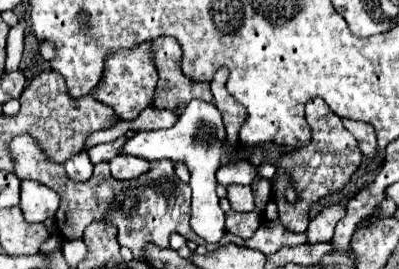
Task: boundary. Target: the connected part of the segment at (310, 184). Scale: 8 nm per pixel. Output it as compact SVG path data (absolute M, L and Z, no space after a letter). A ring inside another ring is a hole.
M316 97L306 103L306 119L312 129L312 143L302 149L290 151L276 161L276 179L278 181L272 191L274 201L278 205L280 221L284 223L284 227L288 231L296 231L296 233L306 231L306 227L310 223L310 211L318 205L318 201L322 197L340 193L362 163L362 153L356 145L356 139L344 129L340 117L336 117L336 113L332 113L332 109L326 105L324 99ZM288 187L292 187L296 191L296 195L298 195L296 203L286 201L284 191Z

